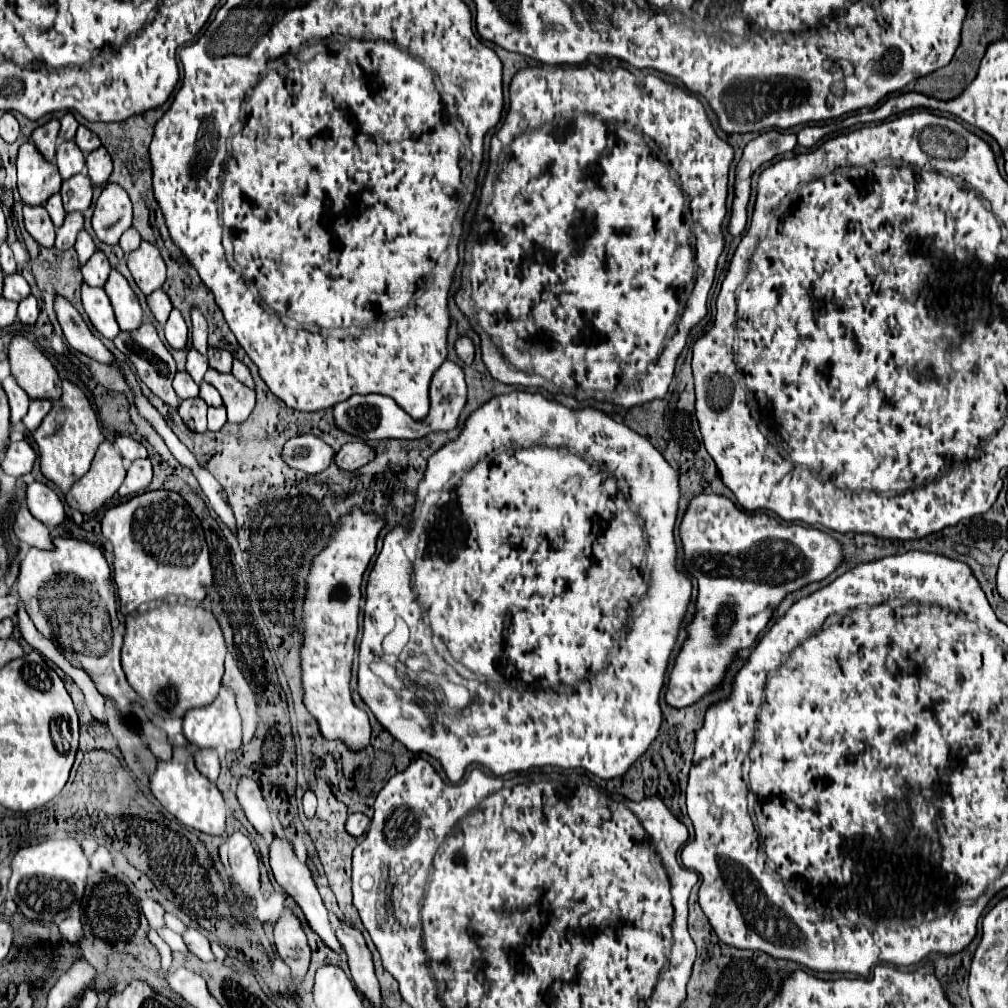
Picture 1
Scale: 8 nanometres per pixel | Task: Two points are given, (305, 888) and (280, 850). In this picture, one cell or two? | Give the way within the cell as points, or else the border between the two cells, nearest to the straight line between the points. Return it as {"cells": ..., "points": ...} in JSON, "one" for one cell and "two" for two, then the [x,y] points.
{"cells":"one","points":[[295,869]]}

